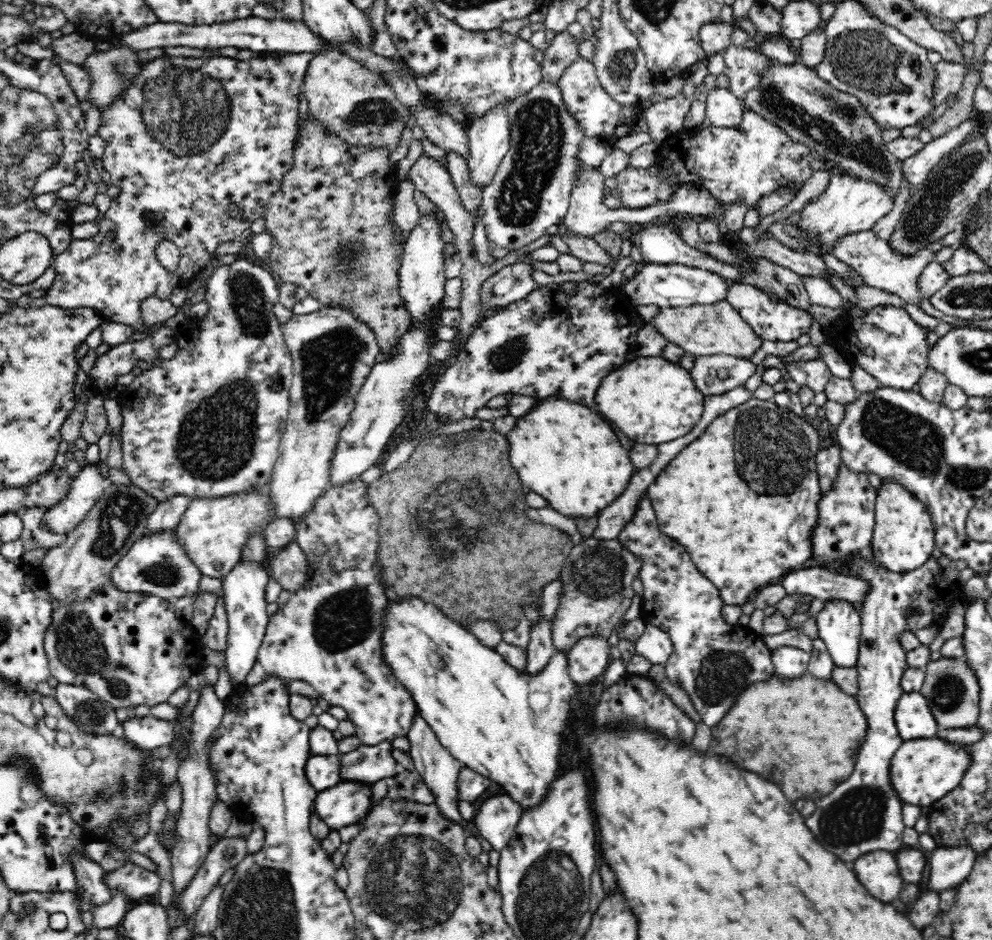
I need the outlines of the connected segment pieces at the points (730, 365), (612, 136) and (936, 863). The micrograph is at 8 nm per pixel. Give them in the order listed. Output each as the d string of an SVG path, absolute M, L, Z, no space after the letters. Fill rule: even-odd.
M728 354L695 356L695 362L692 378L704 396L720 396L733 388L744 386L757 367L750 359Z
M582 57L578 58L572 66L568 66L564 70L559 78L558 87L562 91L562 99L568 107L568 111L578 119L578 123L584 131L584 137L597 136L610 144L614 144L620 138L635 132L634 126L640 120L642 108L640 106L624 106L615 101L614 97L610 96L600 84L596 68L592 62L584 60Z
M970 846L961 847L936 847L929 856L930 880L928 888L930 890L948 890L970 874L974 862L976 862L976 852Z

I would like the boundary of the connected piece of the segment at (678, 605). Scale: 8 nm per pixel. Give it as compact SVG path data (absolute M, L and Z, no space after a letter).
M646 496L642 498L644 500L638 502L638 510L634 512L634 518L622 528L622 532L617 537L626 549L630 549L642 559L639 578L643 584L643 597L639 617L645 623L661 628L670 637L673 642L673 653L665 662L664 676L672 684L684 689L703 723L712 728L714 724L720 722L720 718L724 718L728 706L732 706L736 696L742 694L744 688L748 688L748 684L756 680L766 680L774 674L775 666L771 659L771 649L758 633L749 628L742 628L738 624L730 625L724 620L721 610L725 604L718 587L710 584L696 570L688 552L680 544L674 544L674 540L670 540L666 534L658 530L652 502Z

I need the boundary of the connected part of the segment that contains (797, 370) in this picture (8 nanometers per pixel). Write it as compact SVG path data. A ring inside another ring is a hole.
M822 359L800 360L784 364L788 376L801 387L811 388L815 393L822 392L830 380L830 369Z

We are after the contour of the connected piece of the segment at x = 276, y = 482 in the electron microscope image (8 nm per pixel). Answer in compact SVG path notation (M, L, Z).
M322 305L318 311L292 315L288 322L280 326L280 329L293 358L293 377L289 390L290 411L286 419L287 425L282 435L282 442L279 444L280 454L268 484L268 493L273 508L272 520L289 518L297 521L311 510L315 500L326 488L330 488L329 466L340 438L340 431L346 426L356 406L358 391L375 365L376 356L381 352L372 329L344 308Z

